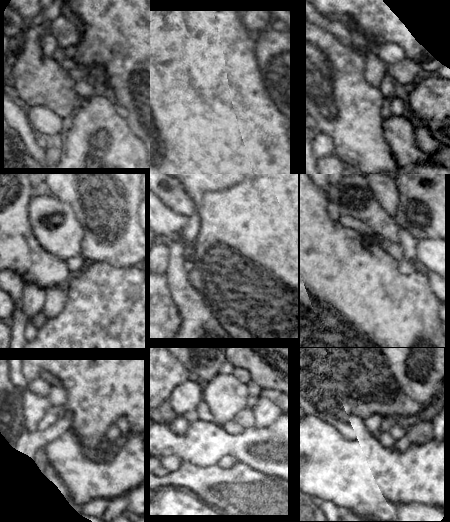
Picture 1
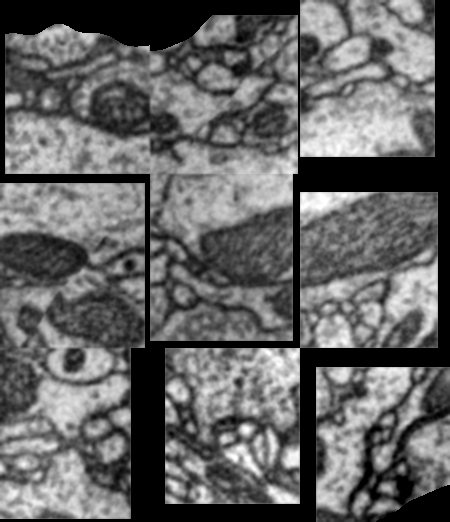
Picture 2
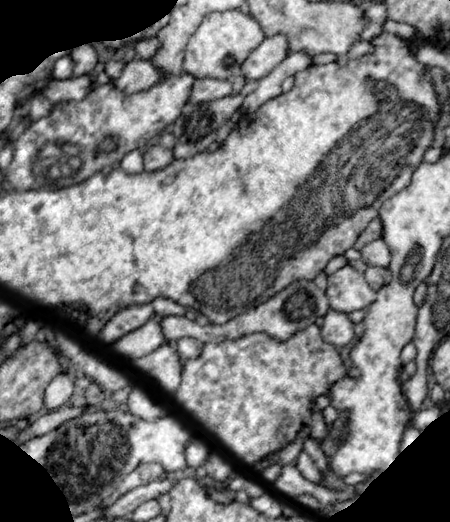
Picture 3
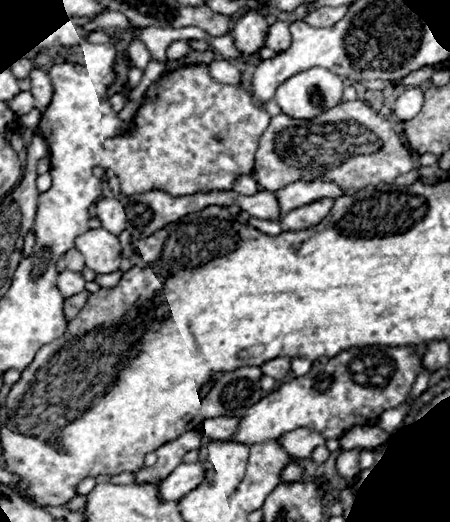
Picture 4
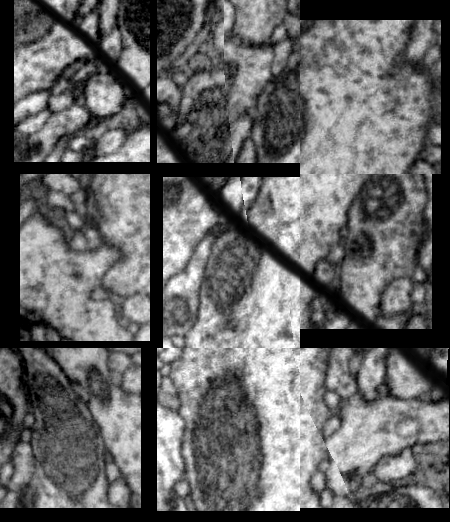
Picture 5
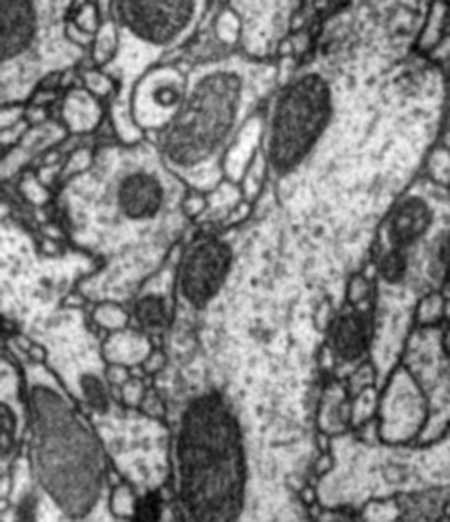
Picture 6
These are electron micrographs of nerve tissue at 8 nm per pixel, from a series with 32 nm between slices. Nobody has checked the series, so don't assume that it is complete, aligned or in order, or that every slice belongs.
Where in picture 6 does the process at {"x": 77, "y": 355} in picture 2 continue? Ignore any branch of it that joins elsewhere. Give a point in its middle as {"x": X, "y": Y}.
{"x": 158, "y": 97}

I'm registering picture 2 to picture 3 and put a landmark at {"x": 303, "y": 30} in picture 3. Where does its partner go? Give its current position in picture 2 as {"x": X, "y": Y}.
{"x": 386, "y": 46}

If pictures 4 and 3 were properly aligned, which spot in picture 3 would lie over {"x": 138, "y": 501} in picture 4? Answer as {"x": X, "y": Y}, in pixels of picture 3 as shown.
{"x": 301, "y": 39}

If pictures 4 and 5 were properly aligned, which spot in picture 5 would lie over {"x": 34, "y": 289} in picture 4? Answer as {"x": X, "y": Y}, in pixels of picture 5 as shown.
{"x": 117, "y": 412}

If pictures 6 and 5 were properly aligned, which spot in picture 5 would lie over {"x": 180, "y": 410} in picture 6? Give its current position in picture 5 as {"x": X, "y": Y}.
{"x": 195, "y": 402}

